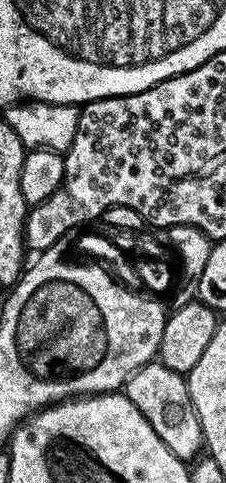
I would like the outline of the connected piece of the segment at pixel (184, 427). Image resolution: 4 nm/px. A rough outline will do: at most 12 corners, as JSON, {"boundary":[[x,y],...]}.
{"boundary":[[152,362],[125,395],[178,460],[204,451],[186,375]]}

